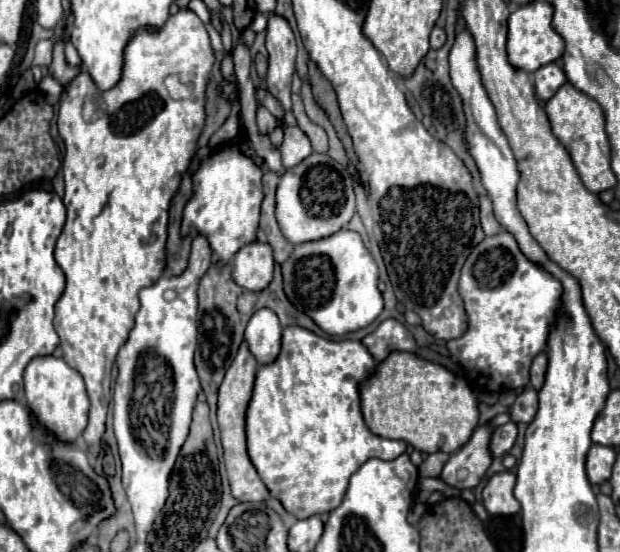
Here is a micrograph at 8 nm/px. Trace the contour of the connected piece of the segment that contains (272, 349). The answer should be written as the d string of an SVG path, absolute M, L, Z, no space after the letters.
M260 308L252 314L244 338L258 364L270 364L280 352L280 336L282 326L276 312L270 308Z

